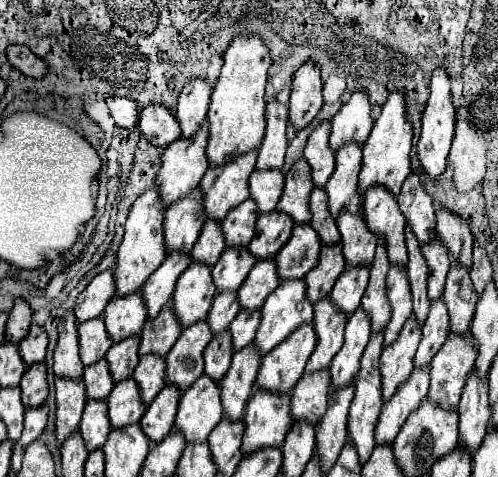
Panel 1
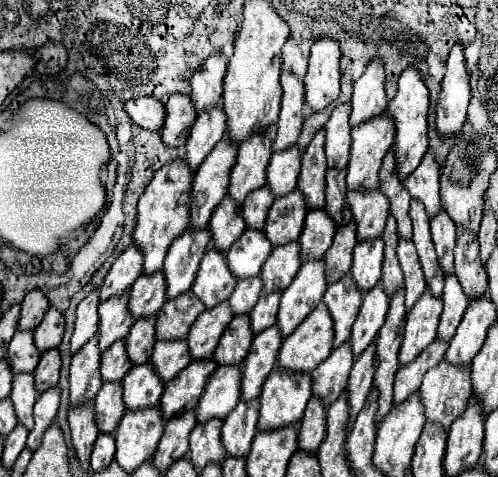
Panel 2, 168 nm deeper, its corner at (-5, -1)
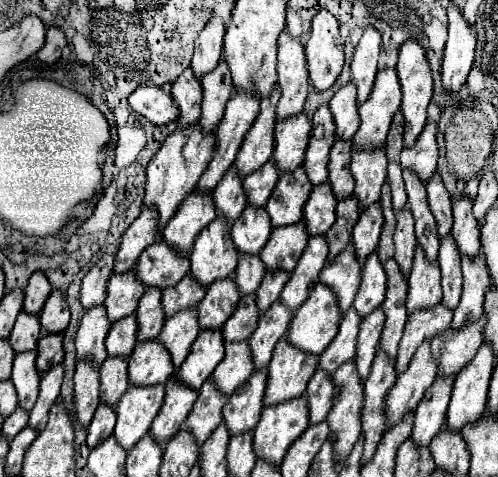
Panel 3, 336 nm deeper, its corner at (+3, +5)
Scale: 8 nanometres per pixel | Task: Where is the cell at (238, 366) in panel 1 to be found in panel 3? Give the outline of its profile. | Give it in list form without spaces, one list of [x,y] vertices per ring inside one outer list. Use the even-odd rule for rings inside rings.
[[[274,302],[264,316],[258,320],[256,332],[250,336],[248,344],[252,350],[252,360],[254,360],[254,370],[262,370],[268,366],[268,360],[274,352],[276,342],[286,334],[288,324],[292,320],[292,312]]]

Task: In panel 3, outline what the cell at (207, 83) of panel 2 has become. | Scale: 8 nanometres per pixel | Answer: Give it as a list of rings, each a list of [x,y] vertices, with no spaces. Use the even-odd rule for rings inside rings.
[[[212,16],[208,26],[196,38],[196,48],[192,56],[192,72],[196,78],[212,72],[222,54],[222,40],[224,40],[224,22],[218,16]]]

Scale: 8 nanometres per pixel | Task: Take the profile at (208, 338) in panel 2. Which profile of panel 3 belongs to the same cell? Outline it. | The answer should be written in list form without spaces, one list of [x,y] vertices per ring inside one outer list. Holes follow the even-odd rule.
[[[218,280],[210,284],[206,290],[204,300],[198,304],[198,324],[200,330],[214,330],[216,326],[224,324],[224,320],[236,310],[240,294],[232,280]]]

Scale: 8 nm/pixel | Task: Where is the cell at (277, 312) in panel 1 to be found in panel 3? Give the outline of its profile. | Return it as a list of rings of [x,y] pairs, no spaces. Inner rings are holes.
[[[314,236],[308,240],[304,254],[300,256],[296,268],[292,270],[290,280],[286,282],[282,294],[280,294],[280,304],[284,304],[292,312],[308,298],[310,288],[316,286],[318,274],[326,264],[328,256],[328,244],[324,236]]]

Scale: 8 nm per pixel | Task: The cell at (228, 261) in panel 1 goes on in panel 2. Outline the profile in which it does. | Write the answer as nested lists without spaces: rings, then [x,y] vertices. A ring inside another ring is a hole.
[[[246,228],[244,234],[230,246],[226,258],[232,274],[240,280],[260,274],[262,264],[272,252],[272,244],[264,238],[264,230]]]

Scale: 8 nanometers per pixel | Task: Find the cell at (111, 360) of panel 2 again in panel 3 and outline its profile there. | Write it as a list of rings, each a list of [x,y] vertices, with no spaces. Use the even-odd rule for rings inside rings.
[[[132,316],[118,320],[112,324],[108,336],[106,336],[106,352],[108,356],[122,356],[128,358],[136,346],[136,322]]]

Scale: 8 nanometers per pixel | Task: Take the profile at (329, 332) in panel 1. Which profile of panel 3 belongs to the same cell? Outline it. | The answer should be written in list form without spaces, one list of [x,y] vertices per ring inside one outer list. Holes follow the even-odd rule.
[[[348,246],[334,262],[326,264],[320,272],[320,282],[334,292],[342,314],[352,308],[356,290],[360,286],[360,268],[362,266],[354,256],[354,248]]]

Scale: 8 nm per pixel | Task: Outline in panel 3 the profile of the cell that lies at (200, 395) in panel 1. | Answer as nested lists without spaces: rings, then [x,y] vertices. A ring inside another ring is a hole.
[[[248,342],[226,344],[224,360],[216,366],[210,382],[224,394],[230,396],[238,386],[242,386],[252,374],[252,356],[248,356]]]

